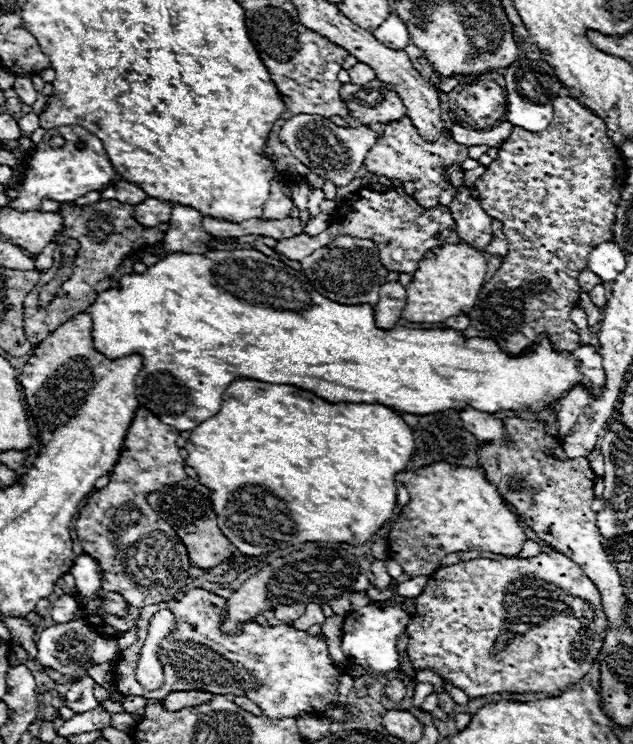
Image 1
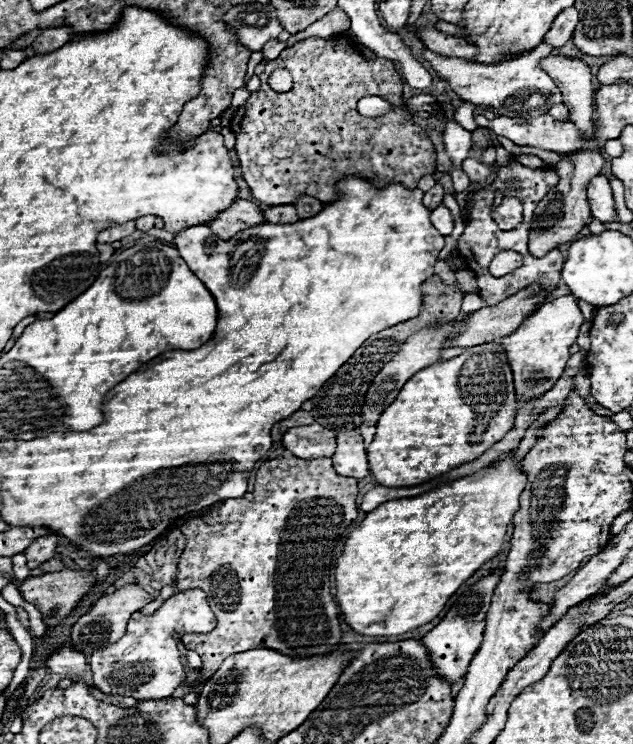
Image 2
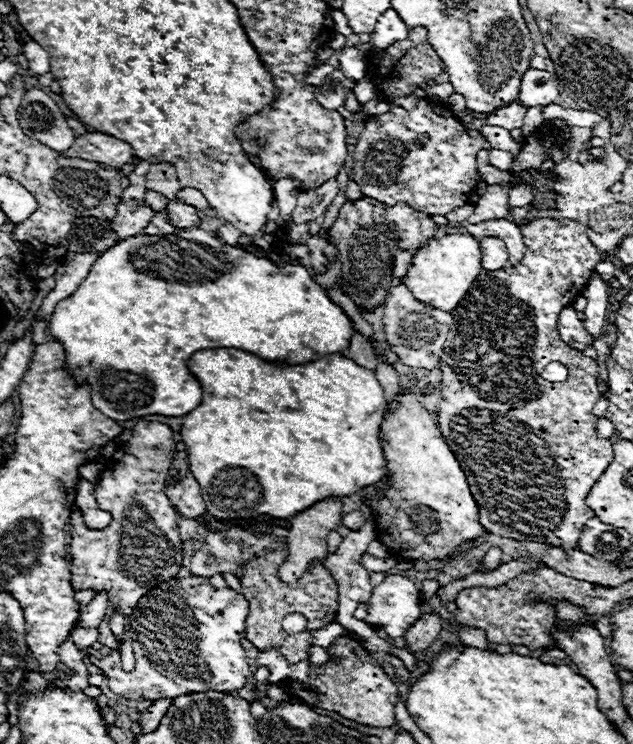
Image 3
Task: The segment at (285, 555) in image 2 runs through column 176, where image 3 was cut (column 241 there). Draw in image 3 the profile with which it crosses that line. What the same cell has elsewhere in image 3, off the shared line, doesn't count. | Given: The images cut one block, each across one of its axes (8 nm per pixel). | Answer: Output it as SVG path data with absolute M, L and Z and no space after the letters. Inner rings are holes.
M286 548L268 550L268 552L264 552L264 556L256 556L242 566L242 576L240 576L242 594L250 602L250 616L246 622L246 640L258 652L264 652L270 648L280 648L280 652L288 664L310 662L308 650L314 644L310 630L304 630L296 636L290 636L284 632L282 620L286 614L300 612L308 618L308 628L314 628L314 630L326 628L328 624L332 624L336 620L338 590L336 590L336 582L334 582L332 572L326 566L322 566L320 562L312 562L300 580L296 580L292 584L282 582L278 578L278 568L284 564L286 556L288 556Z

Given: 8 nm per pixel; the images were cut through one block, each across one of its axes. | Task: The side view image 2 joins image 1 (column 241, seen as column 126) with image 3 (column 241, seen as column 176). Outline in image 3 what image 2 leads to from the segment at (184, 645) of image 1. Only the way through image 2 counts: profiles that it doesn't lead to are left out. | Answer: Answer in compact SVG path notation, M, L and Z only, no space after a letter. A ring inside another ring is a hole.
M190 576L190 578L172 578L160 582L146 596L140 598L132 612L132 622L128 622L128 638L132 640L136 668L132 672L124 672L120 666L120 654L114 652L101 660L90 657L88 650L84 654L98 668L102 668L108 678L108 686L114 694L124 696L128 700L158 700L158 698L176 698L180 694L192 692L232 692L246 686L252 668L242 648L242 630L246 628L246 618L250 614L250 604L244 594L238 594L232 588L214 588L208 584L208 578Z

